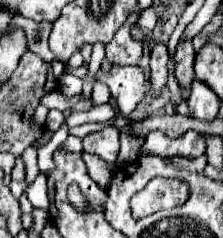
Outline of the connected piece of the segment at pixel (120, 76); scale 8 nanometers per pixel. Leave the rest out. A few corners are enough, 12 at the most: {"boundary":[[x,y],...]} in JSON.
{"boundary":[[139,67],[99,69],[95,81],[109,87],[123,117],[147,93]]}

